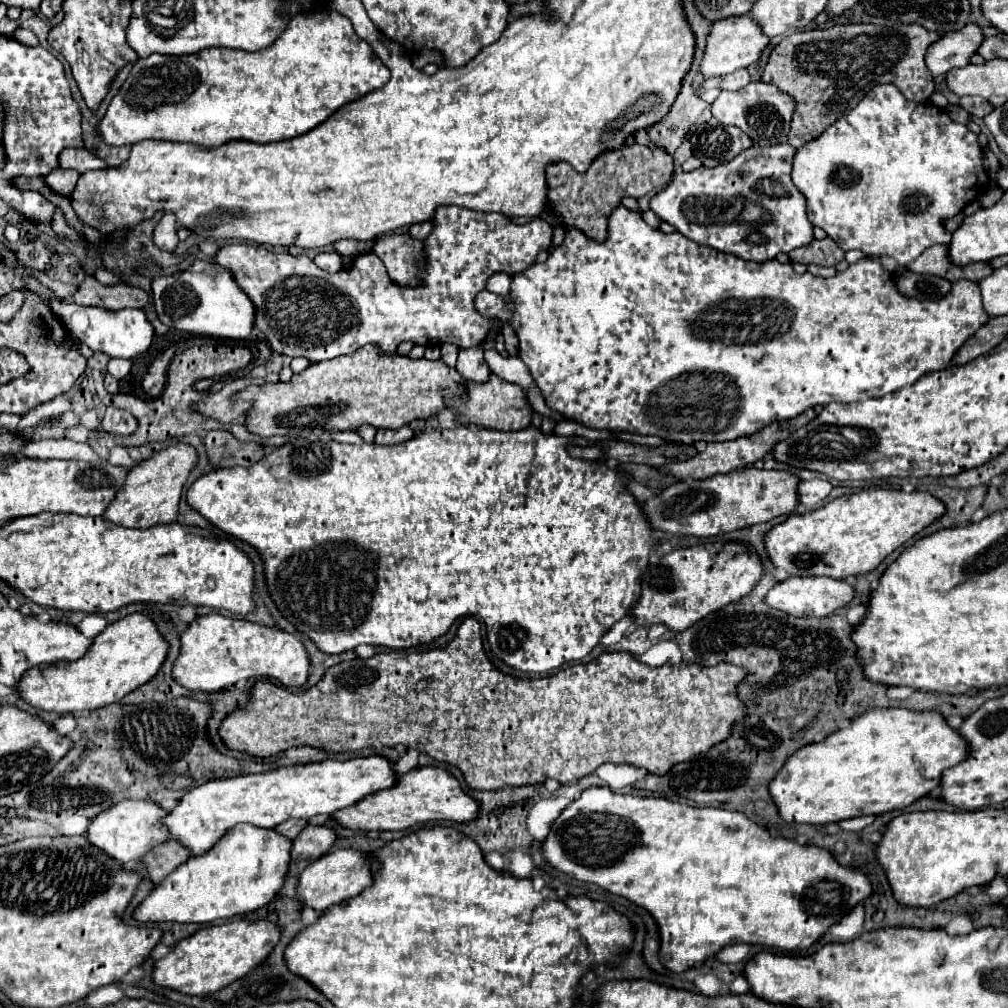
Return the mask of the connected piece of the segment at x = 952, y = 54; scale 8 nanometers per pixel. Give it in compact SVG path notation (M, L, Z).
M968 23L960 31L946 33L926 53L926 65L932 75L946 75L950 69L966 67L984 41L984 31L976 23Z

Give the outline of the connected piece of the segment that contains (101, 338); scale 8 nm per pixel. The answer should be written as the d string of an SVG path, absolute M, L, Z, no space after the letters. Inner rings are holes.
M26 277L28 291L38 293L38 297L50 301L50 309L54 309L54 315L64 323L66 331L76 337L80 343L88 345L92 351L104 351L110 357L120 357L120 359L134 359L142 355L144 351L150 349L152 339L154 339L154 327L148 323L144 311L140 309L122 309L122 311L106 311L102 307L80 307L76 303L64 303L60 301L50 289L44 285L38 285L34 277Z

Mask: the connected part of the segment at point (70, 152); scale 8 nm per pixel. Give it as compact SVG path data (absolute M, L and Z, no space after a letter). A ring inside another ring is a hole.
M66 149L60 155L60 167L74 167L80 173L94 171L94 169L108 169L108 163L90 153L88 149Z

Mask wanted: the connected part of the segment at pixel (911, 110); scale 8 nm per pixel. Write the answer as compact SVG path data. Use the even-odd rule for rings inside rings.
M878 85L878 87L874 87L846 117L840 117L818 139L808 141L808 145L804 145L802 149L798 149L798 153L794 157L792 181L794 181L794 185L800 189L800 193L808 201L808 219L810 219L810 223L814 227L824 229L826 235L832 237L842 251L858 249L866 257L888 255L888 257L896 259L900 267L906 267L906 265L910 265L910 261L916 261L918 255L924 249L928 249L930 245L948 243L952 239L952 235L944 227L946 219L956 217L966 205L974 203L980 195L984 195L984 191L988 189L988 183L990 183L986 167L982 163L982 147L978 145L978 135L972 133L966 125L954 123L942 109L938 109L930 101L926 101L926 103L912 103L912 101L908 101L894 85Z

